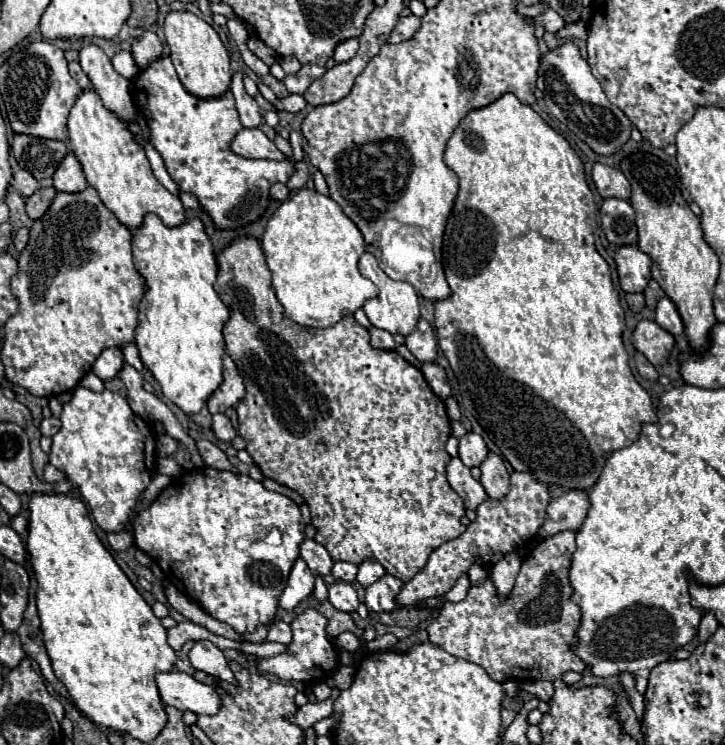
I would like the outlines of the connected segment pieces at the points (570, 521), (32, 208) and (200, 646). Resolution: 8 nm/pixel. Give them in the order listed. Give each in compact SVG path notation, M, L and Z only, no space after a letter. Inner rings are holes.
M567 491L565 495L553 499L547 507L545 525L539 529L537 537L547 539L559 531L577 531L585 521L585 511L589 511L589 499L585 499L589 491Z
M41 187L41 189L37 189L31 197L25 199L27 201L27 215L31 219L39 219L49 209L55 193L57 191L53 187Z
M197 641L191 651L189 651L189 659L191 659L191 665L195 669L211 673L211 675L215 675L215 677L219 677L223 681L235 683L233 671L229 669L229 665L225 661L223 651L217 649L213 643L209 643L209 641Z

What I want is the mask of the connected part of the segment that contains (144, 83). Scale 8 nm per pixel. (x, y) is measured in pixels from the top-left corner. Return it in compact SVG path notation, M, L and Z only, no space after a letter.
M159 57L153 61L143 73L135 77L131 83L131 95L135 105L143 111L145 117L149 117L151 127L151 143L161 153L165 167L171 175L171 179L183 189L193 195L197 195L203 209L211 215L213 223L221 229L235 229L243 227L251 221L255 221L261 213L249 213L249 211L263 211L269 203L269 187L273 183L287 183L289 177L295 173L295 163L291 159L285 161L253 161L243 159L229 151L231 139L237 135L237 129L241 129L239 113L235 109L235 99L229 93L217 99L197 99L191 93L187 93L175 73L175 67L169 57Z

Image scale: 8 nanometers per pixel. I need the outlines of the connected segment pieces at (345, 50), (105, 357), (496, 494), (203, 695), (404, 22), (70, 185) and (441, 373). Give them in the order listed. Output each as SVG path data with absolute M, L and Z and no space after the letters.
M351 37L351 39L341 41L341 43L335 47L333 59L335 59L337 63L345 63L345 61L349 61L355 53L357 53L357 39Z
M111 347L111 349L105 349L97 357L97 361L93 365L93 373L97 377L101 377L103 381L109 381L109 379L113 379L113 377L119 375L121 367L123 367L123 353L121 353L121 349Z
M489 453L487 459L481 463L481 485L485 487L487 495L493 499L501 499L509 491L509 473L503 459L495 453Z
M179 669L157 673L157 689L165 705L177 707L179 711L193 711L195 715L215 715L221 707L221 699L205 683L199 683L193 675Z
M409 15L409 17L401 17L395 25L395 29L391 31L389 35L389 43L401 43L401 41L407 41L413 37L413 33L419 29L421 25L421 19L415 17L415 15Z
M69 151L61 161L61 165L57 167L53 175L53 187L65 193L77 193L87 187L85 173L81 171L81 163L77 163L77 157L73 155L73 151Z
M425 363L421 367L421 373L425 375L429 387L433 389L435 395L439 395L441 399L447 399L451 395L451 387L449 387L449 379L447 379L447 373L441 365L437 363Z

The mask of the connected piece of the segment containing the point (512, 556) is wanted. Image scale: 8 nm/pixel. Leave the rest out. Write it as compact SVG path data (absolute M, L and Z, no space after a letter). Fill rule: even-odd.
M509 553L505 555L491 571L491 581L497 589L497 597L501 601L505 601L511 595L511 589L515 585L515 577L519 573L521 567L521 557L517 553Z

